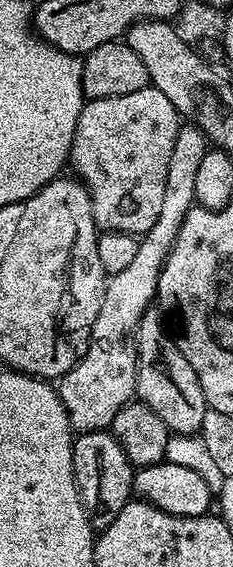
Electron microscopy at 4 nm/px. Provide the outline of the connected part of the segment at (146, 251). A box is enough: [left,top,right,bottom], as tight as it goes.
[59,124,210,431]

